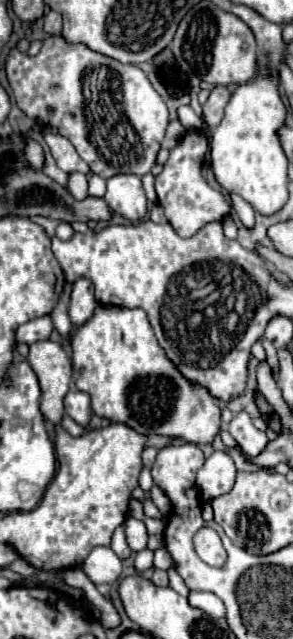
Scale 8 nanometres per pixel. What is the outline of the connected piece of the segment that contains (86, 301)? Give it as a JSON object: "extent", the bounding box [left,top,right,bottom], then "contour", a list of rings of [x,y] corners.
{"extent":[68,277,96,325],"contour":[[[80,277],[78,281],[74,281],[70,307],[68,307],[68,315],[70,315],[72,323],[82,325],[92,315],[94,307],[96,307],[94,285],[92,285],[92,281],[88,277]]]}

